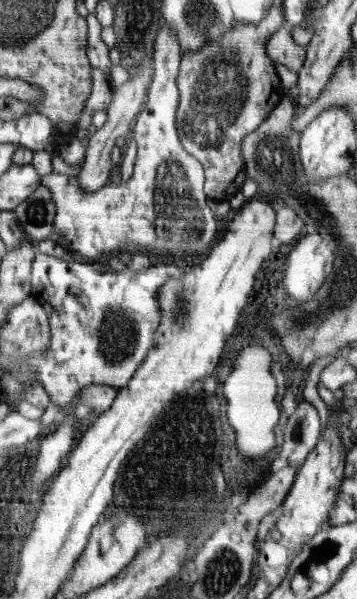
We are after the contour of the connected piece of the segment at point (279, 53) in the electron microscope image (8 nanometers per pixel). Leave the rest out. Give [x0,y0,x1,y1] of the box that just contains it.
[267,28,306,74]

